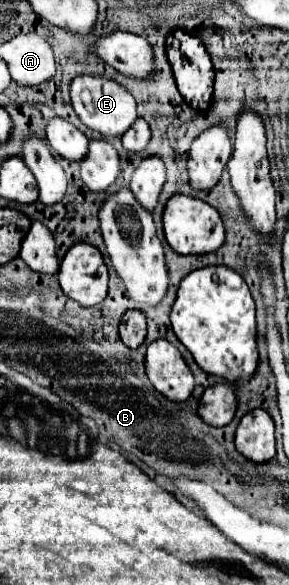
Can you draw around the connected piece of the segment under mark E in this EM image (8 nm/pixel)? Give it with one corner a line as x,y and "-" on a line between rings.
80,75
72,79
70,85
70,97
72,97
72,107
80,121
92,129
98,131
100,135
116,135
120,137
138,117
136,113
136,101
134,97
116,81
96,77
96,75

